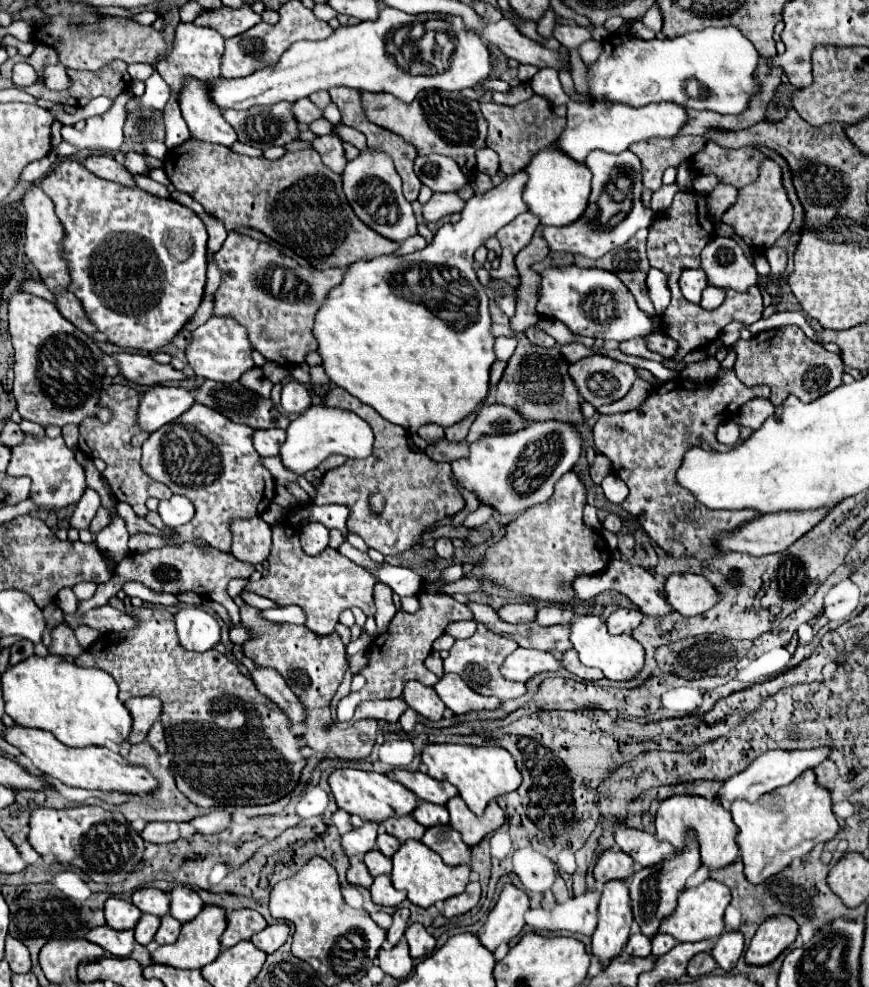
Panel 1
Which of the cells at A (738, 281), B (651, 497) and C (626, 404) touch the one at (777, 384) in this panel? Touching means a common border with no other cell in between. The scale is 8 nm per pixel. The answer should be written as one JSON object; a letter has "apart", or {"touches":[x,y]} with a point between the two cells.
{"A":"apart","B":{"touches":[751,386]},"C":"apart"}

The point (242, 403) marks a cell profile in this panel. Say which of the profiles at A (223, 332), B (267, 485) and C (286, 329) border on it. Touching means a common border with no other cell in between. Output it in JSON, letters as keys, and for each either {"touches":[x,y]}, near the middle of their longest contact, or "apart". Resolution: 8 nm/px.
{"A":{"touches":[218,381]},"B":{"touches":[224,415]},"C":"apart"}

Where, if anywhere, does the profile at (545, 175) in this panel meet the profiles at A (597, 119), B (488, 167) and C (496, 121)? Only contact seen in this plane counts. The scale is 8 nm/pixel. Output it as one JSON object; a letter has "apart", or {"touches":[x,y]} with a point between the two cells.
{"A":{"touches":[567,153]},"B":"apart","C":{"touches":[536,151]}}

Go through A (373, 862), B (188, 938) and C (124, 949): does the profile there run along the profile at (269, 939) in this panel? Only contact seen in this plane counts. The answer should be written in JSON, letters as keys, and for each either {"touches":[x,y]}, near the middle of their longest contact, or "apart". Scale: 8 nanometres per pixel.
{"A":"apart","B":"apart","C":"apart"}

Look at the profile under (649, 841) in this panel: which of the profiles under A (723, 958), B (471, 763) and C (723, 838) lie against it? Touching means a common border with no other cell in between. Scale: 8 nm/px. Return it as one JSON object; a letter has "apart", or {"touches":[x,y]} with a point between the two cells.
{"A":"apart","B":"apart","C":{"touches":[665,840]}}

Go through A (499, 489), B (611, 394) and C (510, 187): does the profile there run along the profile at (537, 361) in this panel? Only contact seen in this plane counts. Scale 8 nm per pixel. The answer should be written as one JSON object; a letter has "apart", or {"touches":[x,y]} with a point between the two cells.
{"A":{"touches":[555,419]},"B":{"touches":[574,382]},"C":{"touches":[490,318]}}

